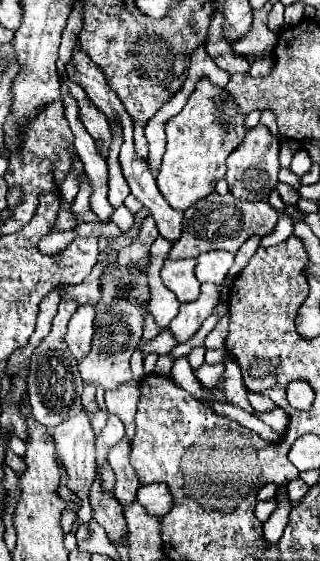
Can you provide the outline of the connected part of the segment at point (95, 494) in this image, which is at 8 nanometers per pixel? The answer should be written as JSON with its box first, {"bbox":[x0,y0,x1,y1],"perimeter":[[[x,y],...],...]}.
{"bbox":[88,472,126,544],"perimeter":[[[96,472],[96,480],[90,488],[88,500],[94,508],[93,519],[106,530],[108,538],[116,544],[116,540],[126,534],[126,522],[122,522],[122,506],[110,492],[102,490],[100,482],[100,472]]]}

